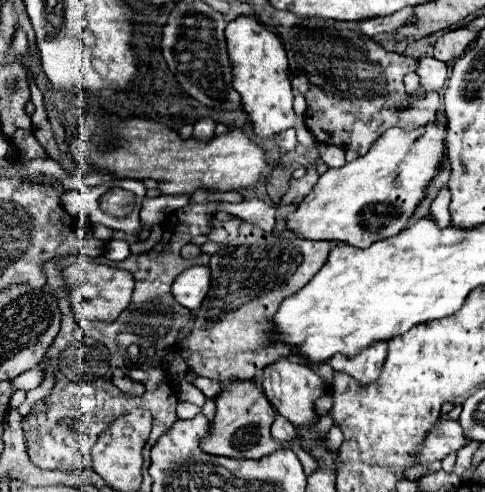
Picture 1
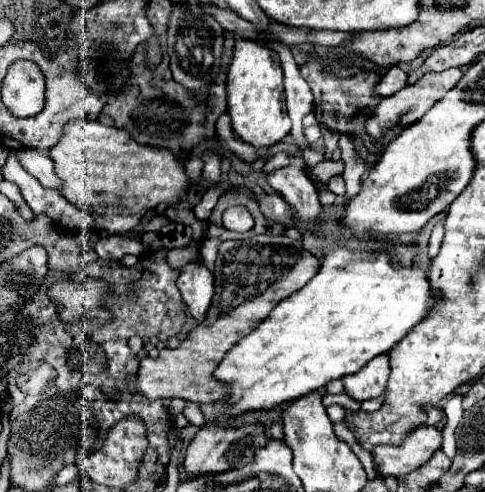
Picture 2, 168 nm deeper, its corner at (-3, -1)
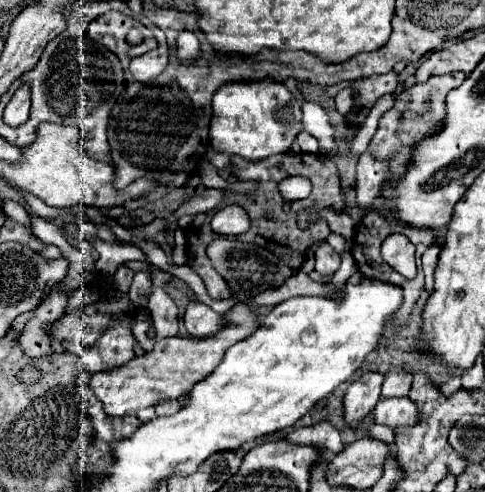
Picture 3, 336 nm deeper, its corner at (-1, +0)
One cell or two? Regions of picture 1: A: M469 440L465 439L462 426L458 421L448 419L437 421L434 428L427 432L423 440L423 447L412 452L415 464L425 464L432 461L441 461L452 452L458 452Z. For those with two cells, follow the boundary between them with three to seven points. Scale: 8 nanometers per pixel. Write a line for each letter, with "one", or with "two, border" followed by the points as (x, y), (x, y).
A: one

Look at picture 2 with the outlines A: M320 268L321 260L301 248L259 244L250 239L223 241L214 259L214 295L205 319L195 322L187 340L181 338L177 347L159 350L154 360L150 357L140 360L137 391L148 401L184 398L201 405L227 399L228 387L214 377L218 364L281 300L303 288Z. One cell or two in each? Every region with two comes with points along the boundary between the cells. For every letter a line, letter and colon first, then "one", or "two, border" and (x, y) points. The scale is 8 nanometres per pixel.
A: one

